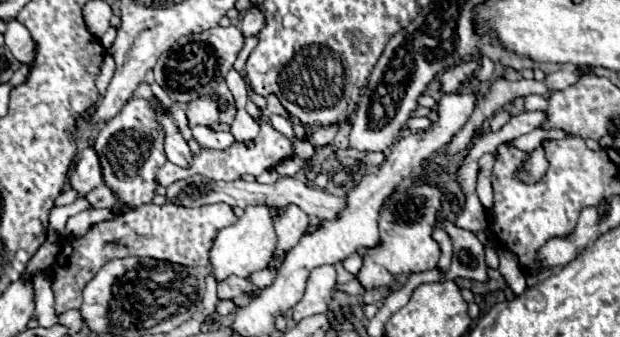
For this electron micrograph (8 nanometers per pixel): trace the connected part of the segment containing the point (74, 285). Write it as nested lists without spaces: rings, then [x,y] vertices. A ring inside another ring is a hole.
[[[146,204],[138,210],[118,214],[114,220],[94,224],[84,236],[64,242],[54,266],[52,266],[52,290],[56,296],[56,314],[80,308],[84,286],[96,276],[96,272],[114,258],[138,256],[156,258],[182,266],[208,266],[210,248],[216,234],[234,224],[236,216],[228,204],[210,204],[200,208],[184,208],[176,204]]]

